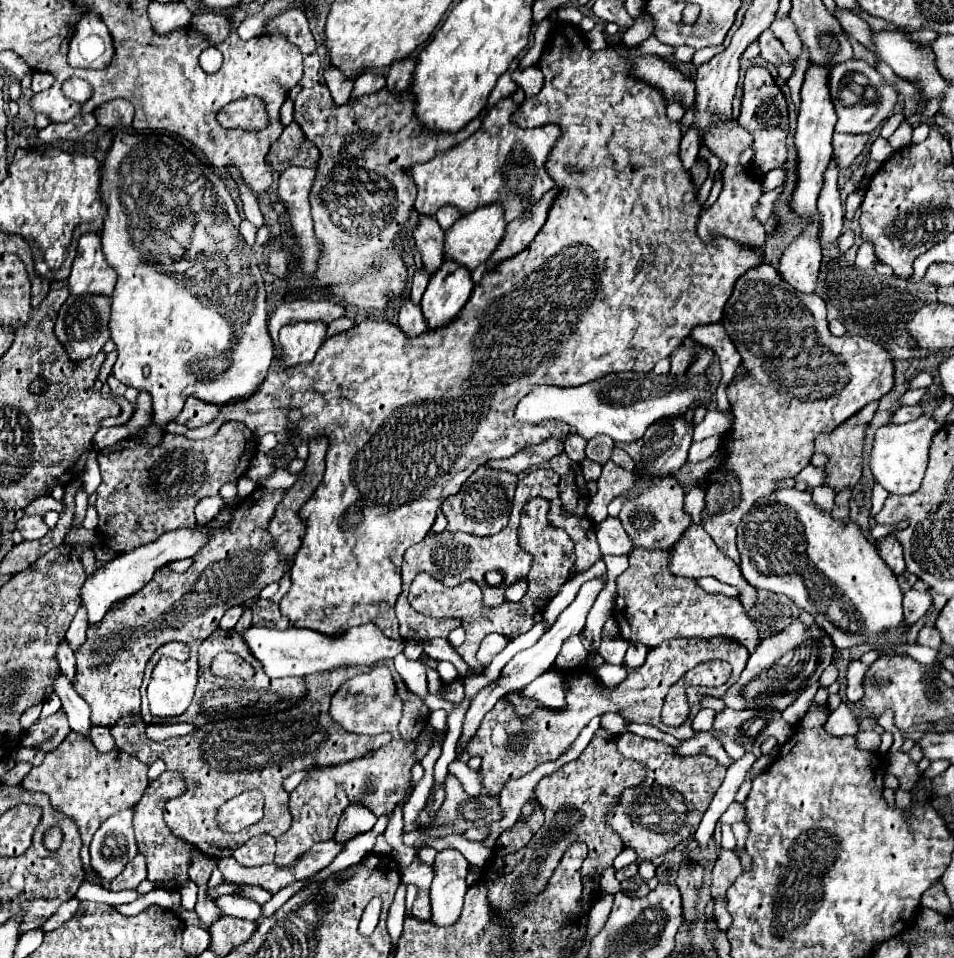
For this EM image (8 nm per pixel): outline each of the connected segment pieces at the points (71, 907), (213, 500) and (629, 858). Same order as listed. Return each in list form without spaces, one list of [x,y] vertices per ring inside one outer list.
[[[68,900],[68,902],[64,902],[46,922],[44,922],[44,926],[42,926],[42,930],[44,932],[52,932],[52,930],[56,930],[58,926],[62,926],[66,920],[70,920],[72,916],[74,916],[74,912],[78,910],[78,900]]]
[[[220,494],[216,496],[208,496],[208,498],[202,498],[196,506],[196,522],[202,526],[206,522],[210,522],[210,518],[214,518],[214,514],[218,514],[218,510],[222,510],[224,506],[224,500]]]
[[[625,848],[614,860],[613,867],[616,870],[619,870],[620,868],[626,867],[631,863],[635,863],[637,860],[636,853],[630,849]]]

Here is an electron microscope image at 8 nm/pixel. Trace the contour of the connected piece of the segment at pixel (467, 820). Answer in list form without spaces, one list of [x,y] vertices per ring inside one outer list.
[[[448,774],[446,778],[446,800],[436,814],[436,822],[442,826],[452,826],[458,832],[466,832],[478,826],[490,826],[492,822],[502,820],[502,808],[498,796],[480,792],[472,798],[462,790],[462,784],[456,776]]]

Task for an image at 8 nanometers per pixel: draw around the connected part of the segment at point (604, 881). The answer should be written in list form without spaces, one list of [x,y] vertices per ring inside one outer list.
[[[608,868],[602,876],[600,876],[600,888],[602,888],[603,893],[616,894],[617,892],[621,892],[621,884],[616,880],[616,876],[614,876],[614,868]]]

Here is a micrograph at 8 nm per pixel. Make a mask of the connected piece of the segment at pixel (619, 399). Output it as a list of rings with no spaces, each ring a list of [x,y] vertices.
[[[622,372],[608,374],[598,382],[588,382],[576,388],[538,386],[518,402],[514,416],[528,424],[538,424],[542,420],[564,420],[578,432],[578,436],[584,436],[586,440],[608,434],[614,442],[636,442],[654,422],[684,416],[692,406],[700,408],[710,402],[712,390],[708,374],[670,378],[654,372]]]

